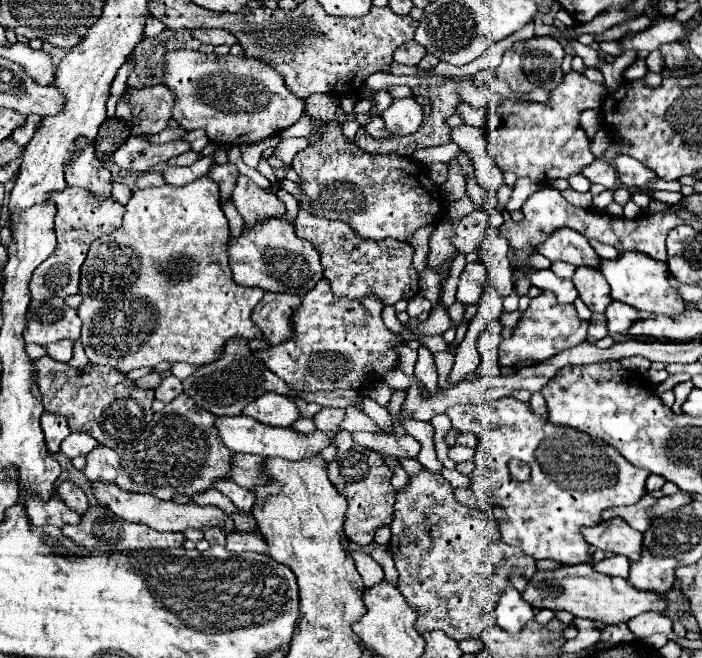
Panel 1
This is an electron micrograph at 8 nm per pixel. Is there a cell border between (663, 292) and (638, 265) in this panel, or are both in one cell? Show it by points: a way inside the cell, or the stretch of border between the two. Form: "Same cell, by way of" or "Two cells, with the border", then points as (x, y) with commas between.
Same cell, by way of (646, 281)

